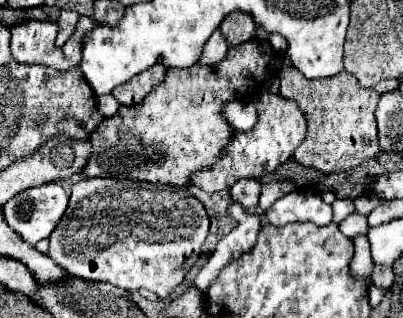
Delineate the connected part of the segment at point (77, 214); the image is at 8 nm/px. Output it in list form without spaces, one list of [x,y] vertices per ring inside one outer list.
[[[85,178],[73,184],[65,216],[49,238],[49,256],[77,278],[111,282],[127,292],[147,288],[165,300],[185,280],[187,268],[201,258],[207,232],[209,216],[187,188],[115,178]]]

